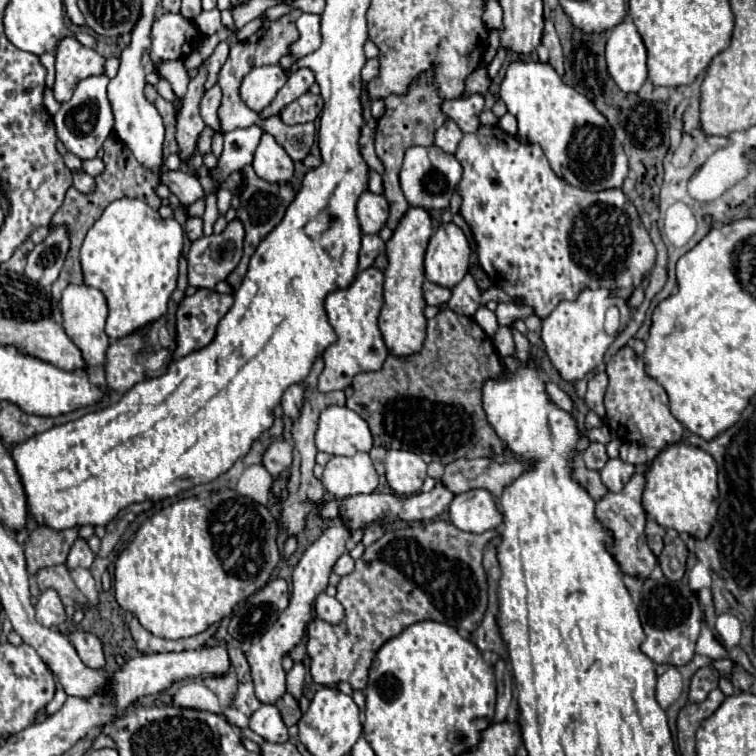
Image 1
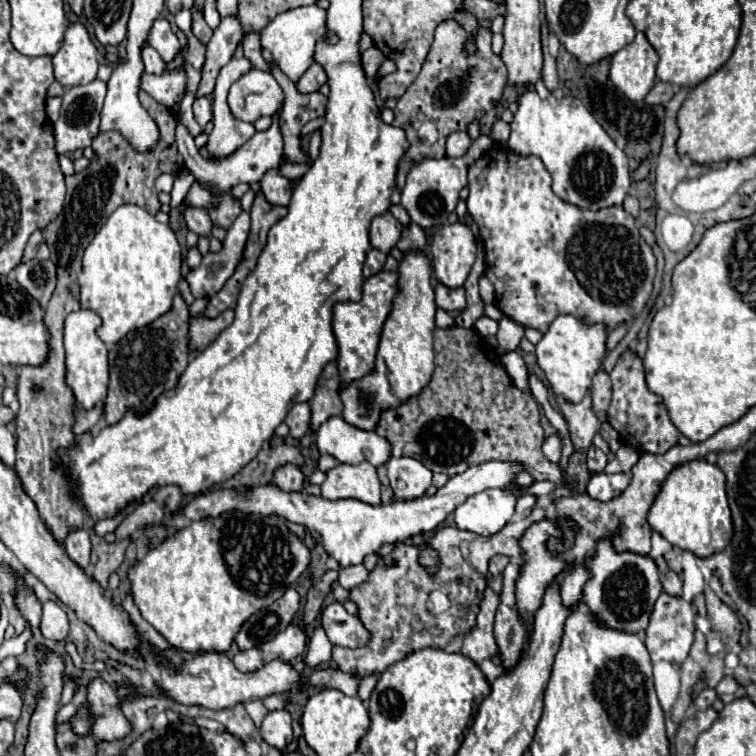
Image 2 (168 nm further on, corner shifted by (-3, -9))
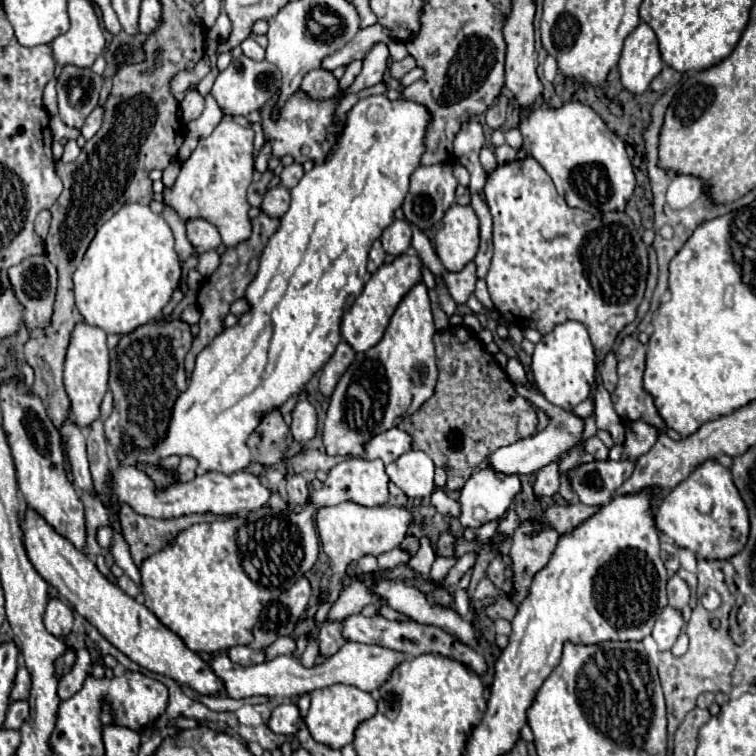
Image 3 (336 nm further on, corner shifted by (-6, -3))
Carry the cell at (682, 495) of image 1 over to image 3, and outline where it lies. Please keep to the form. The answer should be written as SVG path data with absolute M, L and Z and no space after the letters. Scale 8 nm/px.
M707 460L659 502L655 526L677 546L695 552L697 558L727 560L739 554L747 544L749 512L733 484L729 468L717 460Z

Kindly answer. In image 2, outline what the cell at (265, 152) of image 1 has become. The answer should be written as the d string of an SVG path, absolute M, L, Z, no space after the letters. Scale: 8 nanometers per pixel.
M278 168L268 170L264 174L264 178L260 180L260 186L262 186L262 192L270 204L280 204L280 206L290 204L290 196L292 196L290 180L286 176L282 176L278 172Z

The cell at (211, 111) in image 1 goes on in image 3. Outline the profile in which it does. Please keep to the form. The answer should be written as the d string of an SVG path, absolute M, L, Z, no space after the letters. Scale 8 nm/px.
M197 90L187 92L185 98L183 98L181 104L179 104L179 116L181 116L181 122L189 124L191 120L199 118L199 114L203 112L203 106L205 106L205 100L199 96Z

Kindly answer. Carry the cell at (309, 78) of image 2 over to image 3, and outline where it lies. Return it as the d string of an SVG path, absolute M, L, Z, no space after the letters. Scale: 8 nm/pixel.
M373 24L373 26L361 28L357 32L357 36L343 50L335 52L335 56L327 56L327 60L323 60L321 66L327 68L327 70L335 70L337 66L347 66L353 60L365 58L365 54L379 42L383 42L383 44L393 42L393 36L391 36L389 28L385 28L381 24Z

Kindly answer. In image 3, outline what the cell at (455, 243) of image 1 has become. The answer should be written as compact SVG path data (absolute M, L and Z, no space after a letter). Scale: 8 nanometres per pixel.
M451 204L435 234L435 252L449 272L459 272L479 248L479 220L471 206Z

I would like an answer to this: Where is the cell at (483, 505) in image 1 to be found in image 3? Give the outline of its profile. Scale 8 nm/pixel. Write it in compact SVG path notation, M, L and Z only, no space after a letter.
M489 464L483 468L477 468L471 478L465 482L465 486L461 488L461 526L463 528L479 528L485 522L497 520L501 518L507 508L513 504L515 494L521 490L521 482L517 474L503 474L503 472L495 472Z

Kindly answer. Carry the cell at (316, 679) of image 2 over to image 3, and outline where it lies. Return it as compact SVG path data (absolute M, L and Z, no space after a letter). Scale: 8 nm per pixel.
M347 642L339 652L333 656L321 660L313 668L303 668L299 660L293 656L277 656L271 662L261 662L255 666L239 666L233 664L225 654L219 654L213 662L211 668L213 672L223 680L227 688L227 696L231 698L247 698L247 696L267 696L267 698L295 698L305 692L313 692L317 688L333 686L333 684L351 684L357 688L363 688L365 692L377 690L383 686L391 672L407 660L407 654L395 652L383 646L369 646L369 644L359 644L359 642Z

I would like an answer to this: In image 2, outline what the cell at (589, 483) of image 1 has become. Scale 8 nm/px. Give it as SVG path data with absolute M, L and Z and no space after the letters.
M436 328L434 330L434 374L428 386L418 394L408 398L396 408L382 410L380 420L374 428L374 432L382 438L386 438L392 446L392 456L410 456L422 462L432 472L444 472L448 476L456 476L466 472L474 464L484 464L492 460L500 462L518 462L524 466L528 474L532 474L534 480L548 480L556 484L556 488L566 486L568 490L576 490L576 480L568 478L560 470L558 464L552 464L542 454L542 442L544 432L540 426L540 408L538 402L518 390L504 370L500 356L496 350L486 342L484 336L480 336L474 328Z

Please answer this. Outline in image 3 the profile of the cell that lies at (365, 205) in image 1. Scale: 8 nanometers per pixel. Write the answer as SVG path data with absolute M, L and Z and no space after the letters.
M395 220L381 234L381 244L387 254L401 256L411 246L411 226L405 220Z

